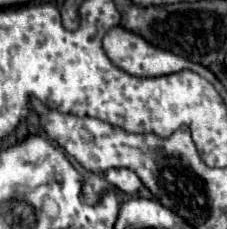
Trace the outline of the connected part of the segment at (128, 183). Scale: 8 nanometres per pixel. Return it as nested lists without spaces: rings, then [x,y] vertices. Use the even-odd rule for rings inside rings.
[[[120,167],[120,169],[108,169],[108,171],[106,171],[106,179],[108,179],[112,185],[116,185],[118,189],[122,189],[124,193],[130,193],[130,195],[138,193],[138,189],[142,187],[140,177],[138,177],[134,171],[124,169],[124,167]]]

